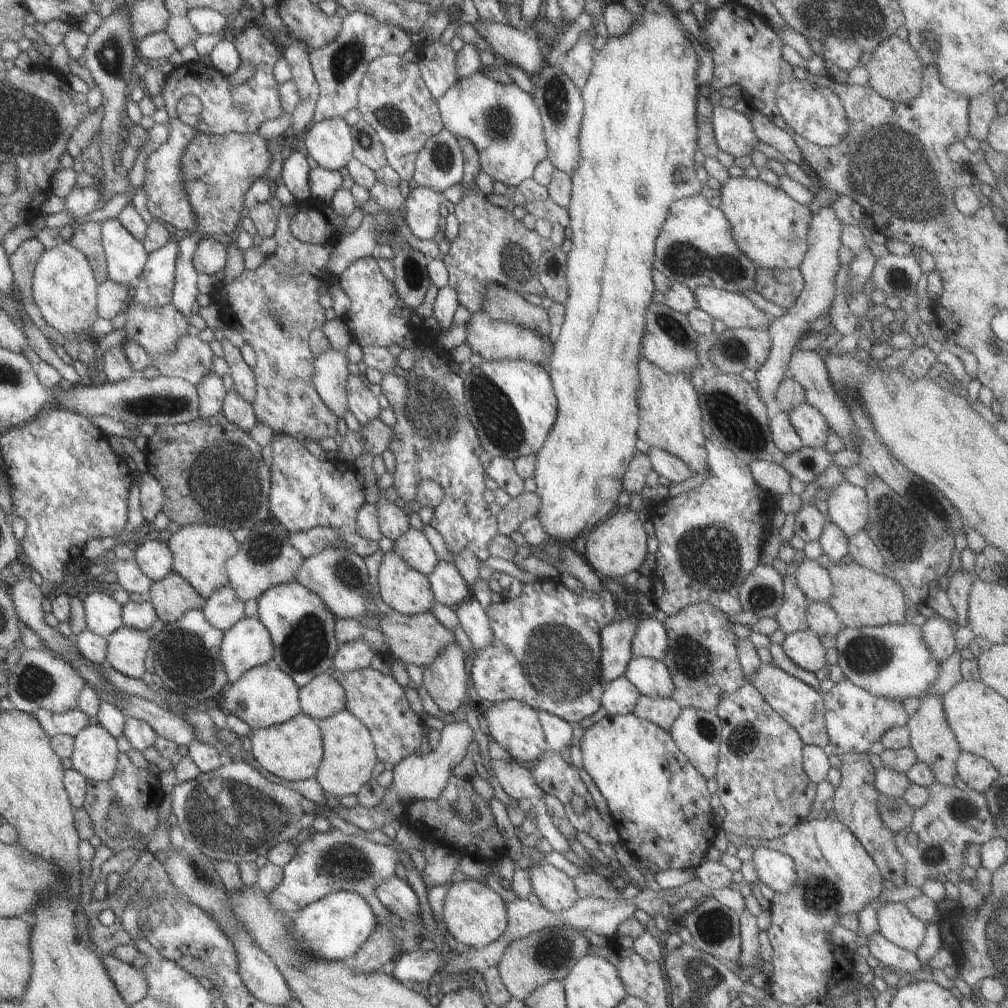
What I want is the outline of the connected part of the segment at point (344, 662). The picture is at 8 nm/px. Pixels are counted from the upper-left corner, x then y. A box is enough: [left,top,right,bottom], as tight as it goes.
[331,639,376,671]

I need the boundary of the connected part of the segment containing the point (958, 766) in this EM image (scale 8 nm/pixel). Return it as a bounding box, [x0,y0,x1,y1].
[954,751,998,793]

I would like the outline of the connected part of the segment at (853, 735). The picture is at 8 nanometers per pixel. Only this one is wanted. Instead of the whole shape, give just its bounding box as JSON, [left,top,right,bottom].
[822,681,908,757]

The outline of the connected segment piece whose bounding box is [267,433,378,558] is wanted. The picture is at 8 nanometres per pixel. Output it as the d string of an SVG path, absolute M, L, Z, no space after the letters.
M275 434L270 441L270 486L267 492L267 508L269 519L279 524L285 531L300 532L309 528L333 528L337 532L337 538L343 542L345 549L353 552L356 556L365 558L378 550L378 542L366 540L357 533L354 519L357 510L365 503L363 487L355 479L351 466L346 462L337 460L317 460L302 444L295 442L295 438L287 434Z

